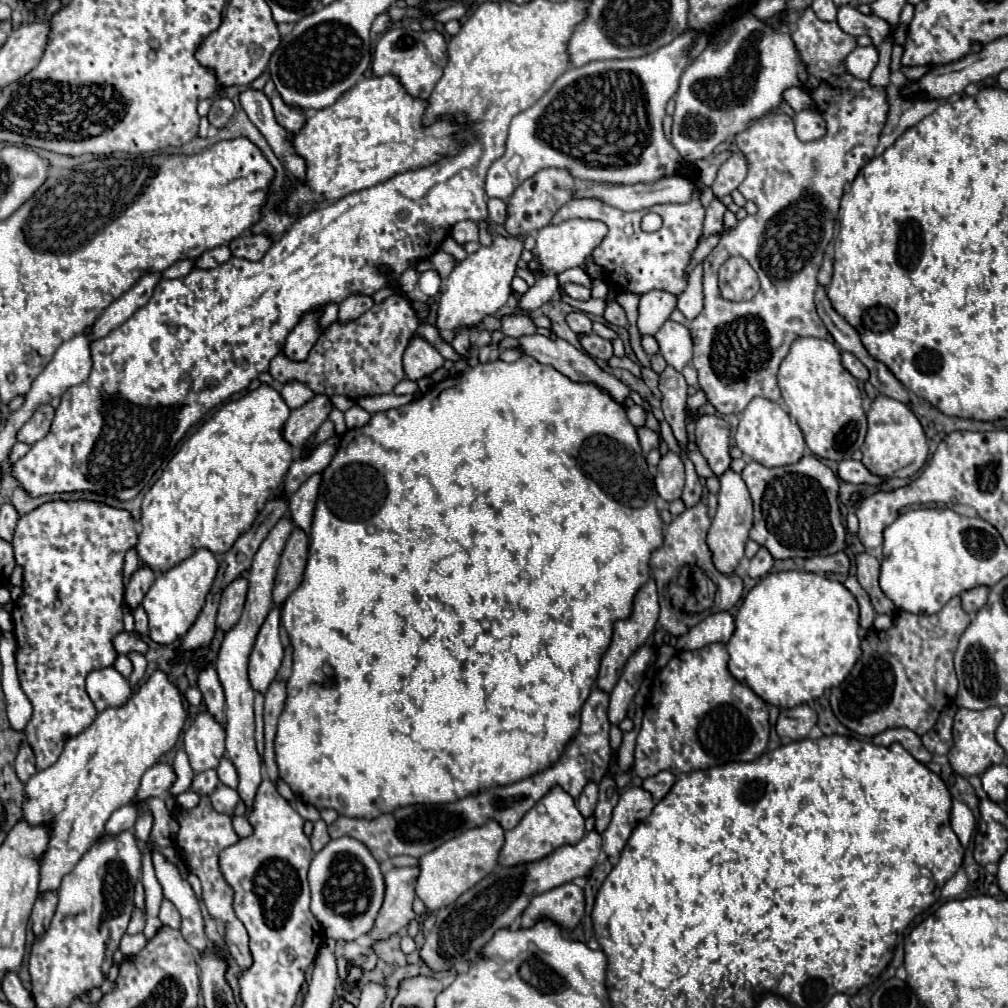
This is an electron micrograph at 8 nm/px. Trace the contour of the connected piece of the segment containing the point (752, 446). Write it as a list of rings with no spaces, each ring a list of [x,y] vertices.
[[[754,398],[746,406],[734,438],[736,438],[736,446],[746,456],[750,456],[752,460],[756,460],[756,462],[760,462],[762,466],[768,466],[768,468],[796,464],[806,452],[804,436],[802,436],[798,424],[792,422],[790,416],[776,402],[770,402],[766,398]]]

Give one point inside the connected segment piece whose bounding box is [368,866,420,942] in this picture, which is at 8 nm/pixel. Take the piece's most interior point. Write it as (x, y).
(396, 912)

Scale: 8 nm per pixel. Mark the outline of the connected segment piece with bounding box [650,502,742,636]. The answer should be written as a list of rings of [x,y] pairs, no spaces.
[[[700,502],[672,520],[672,524],[666,528],[662,548],[658,548],[650,558],[652,578],[656,580],[660,596],[658,626],[672,636],[682,636],[710,614],[730,610],[742,596],[742,580],[736,574],[730,578],[722,576],[712,564],[712,554],[708,558],[708,528],[708,508]]]

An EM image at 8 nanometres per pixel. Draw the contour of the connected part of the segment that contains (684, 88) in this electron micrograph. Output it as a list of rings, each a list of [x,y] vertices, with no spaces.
[[[742,12],[728,26],[716,32],[708,42],[708,48],[704,48],[700,56],[692,58],[688,68],[684,70],[676,94],[676,110],[672,114],[674,118],[672,146],[688,162],[708,158],[718,144],[732,140],[736,134],[748,130],[752,122],[778,110],[778,106],[784,102],[782,96],[784,90],[792,86],[802,88],[806,82],[808,82],[808,64],[804,64],[804,60],[800,60],[800,54],[796,52],[790,26],[788,24],[774,26],[770,22],[752,16],[752,12]]]

